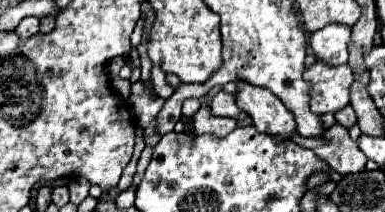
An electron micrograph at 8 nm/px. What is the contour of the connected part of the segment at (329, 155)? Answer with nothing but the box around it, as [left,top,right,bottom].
[290,123,366,175]

